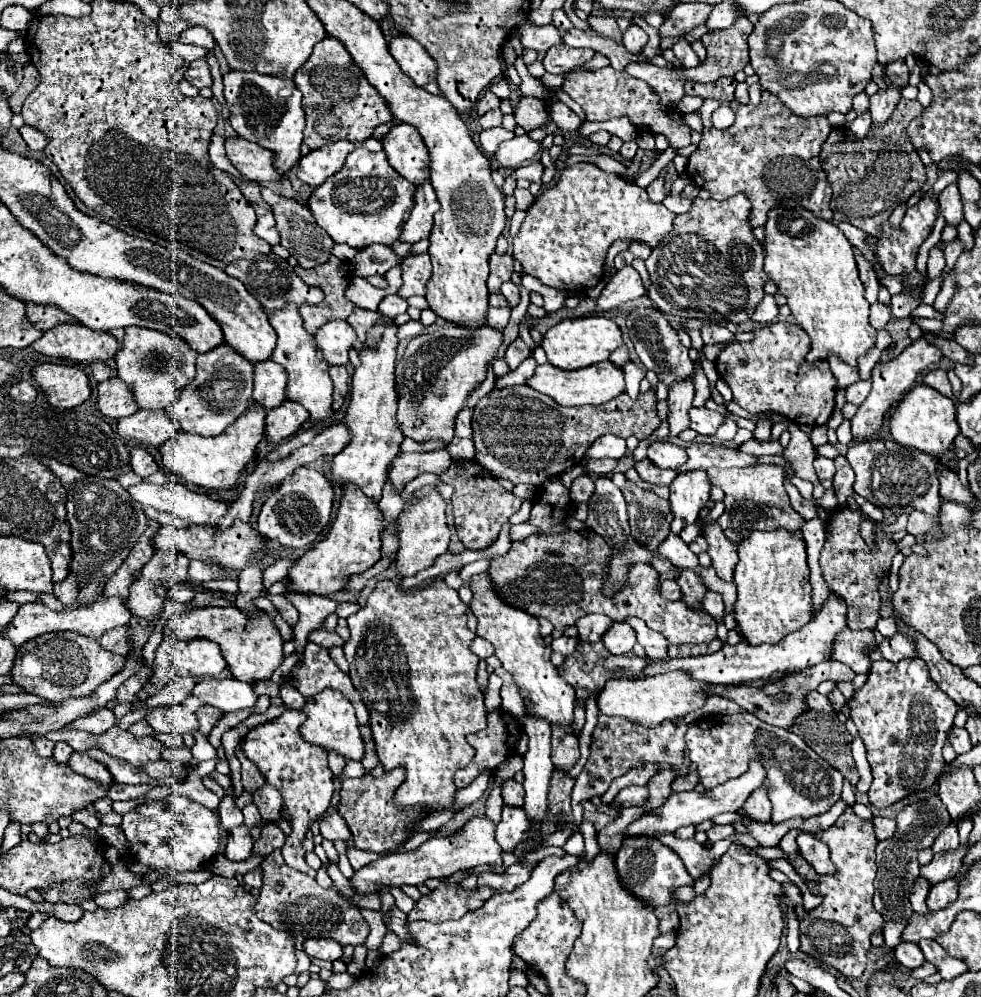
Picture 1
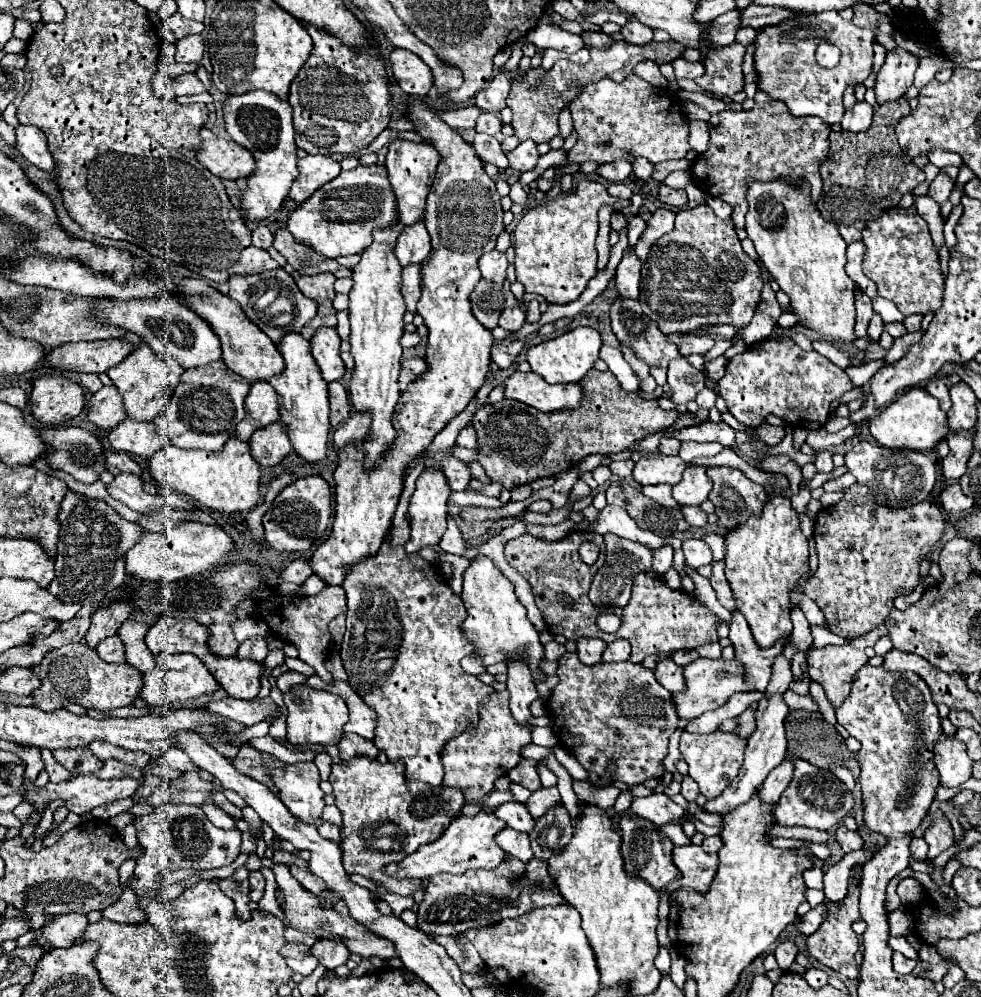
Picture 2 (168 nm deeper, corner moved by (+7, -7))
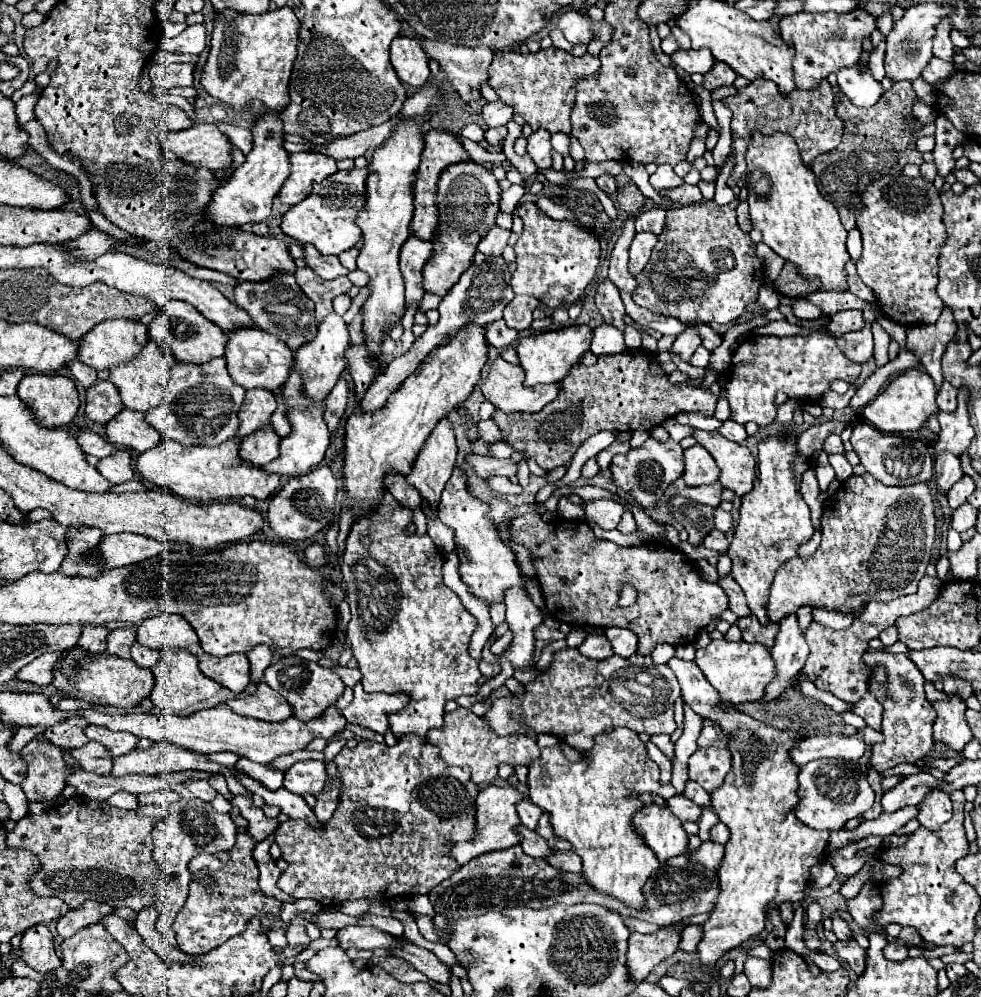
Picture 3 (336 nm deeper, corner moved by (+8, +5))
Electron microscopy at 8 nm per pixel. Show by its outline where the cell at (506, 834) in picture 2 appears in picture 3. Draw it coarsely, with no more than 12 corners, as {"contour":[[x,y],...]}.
{"contour":[[518,826],[522,848],[534,858],[554,854],[538,832]]}

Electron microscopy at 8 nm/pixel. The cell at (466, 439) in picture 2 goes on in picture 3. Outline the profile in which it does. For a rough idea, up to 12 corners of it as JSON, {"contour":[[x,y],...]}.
{"contour":[[480,420],[480,440],[502,442],[504,436],[494,420]]}

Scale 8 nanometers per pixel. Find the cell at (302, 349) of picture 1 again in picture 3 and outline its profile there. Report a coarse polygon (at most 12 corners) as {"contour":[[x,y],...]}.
{"contour":[[294,370],[282,396],[292,434],[264,470],[302,476],[322,462],[330,432],[324,406],[302,396]]}

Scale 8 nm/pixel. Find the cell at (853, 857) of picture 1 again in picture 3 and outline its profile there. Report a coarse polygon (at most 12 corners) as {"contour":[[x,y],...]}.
{"contour":[[854,940],[834,942],[838,958],[858,976],[864,972],[866,952]]}

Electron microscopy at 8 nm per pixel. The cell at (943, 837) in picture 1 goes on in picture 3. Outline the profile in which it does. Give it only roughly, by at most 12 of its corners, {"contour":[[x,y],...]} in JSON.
{"contour":[[938,788],[920,802],[916,820],[938,830],[952,818],[950,798]]}

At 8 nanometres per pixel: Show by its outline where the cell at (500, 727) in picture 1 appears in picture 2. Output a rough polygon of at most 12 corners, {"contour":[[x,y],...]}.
{"contour":[[507,690],[481,704],[479,726],[447,742],[443,784],[481,800],[519,764],[531,732]]}

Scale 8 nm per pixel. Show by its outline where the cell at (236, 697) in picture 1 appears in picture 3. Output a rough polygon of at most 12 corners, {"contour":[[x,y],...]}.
{"contour":[[266,682],[250,698],[226,704],[240,716],[282,722],[292,716],[286,698]]}

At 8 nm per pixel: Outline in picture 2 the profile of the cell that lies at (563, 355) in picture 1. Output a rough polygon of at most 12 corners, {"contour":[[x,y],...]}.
{"contour":[[577,326],[527,350],[549,384],[579,382],[599,358],[601,334]]}

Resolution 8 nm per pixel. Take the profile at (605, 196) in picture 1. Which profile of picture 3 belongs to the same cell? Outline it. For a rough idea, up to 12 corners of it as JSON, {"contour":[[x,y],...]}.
{"contour":[[524,202],[514,294],[580,298],[600,262],[584,226]]}

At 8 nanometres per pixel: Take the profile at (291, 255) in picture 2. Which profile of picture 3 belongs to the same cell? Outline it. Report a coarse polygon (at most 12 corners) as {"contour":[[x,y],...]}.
{"contour":[[312,244],[304,246],[304,260],[324,280],[348,270],[338,256],[322,256]]}

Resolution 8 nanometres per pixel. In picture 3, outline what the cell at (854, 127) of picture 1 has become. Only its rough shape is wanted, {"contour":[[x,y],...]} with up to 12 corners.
{"contour":[[870,50],[854,68],[838,72],[838,86],[852,104],[874,106],[884,94],[868,68]]}

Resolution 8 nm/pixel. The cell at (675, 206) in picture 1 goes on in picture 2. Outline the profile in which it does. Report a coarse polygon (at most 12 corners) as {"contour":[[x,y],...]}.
{"contour":[[659,208],[647,222],[635,256],[645,260],[649,248],[673,230],[675,212]]}

